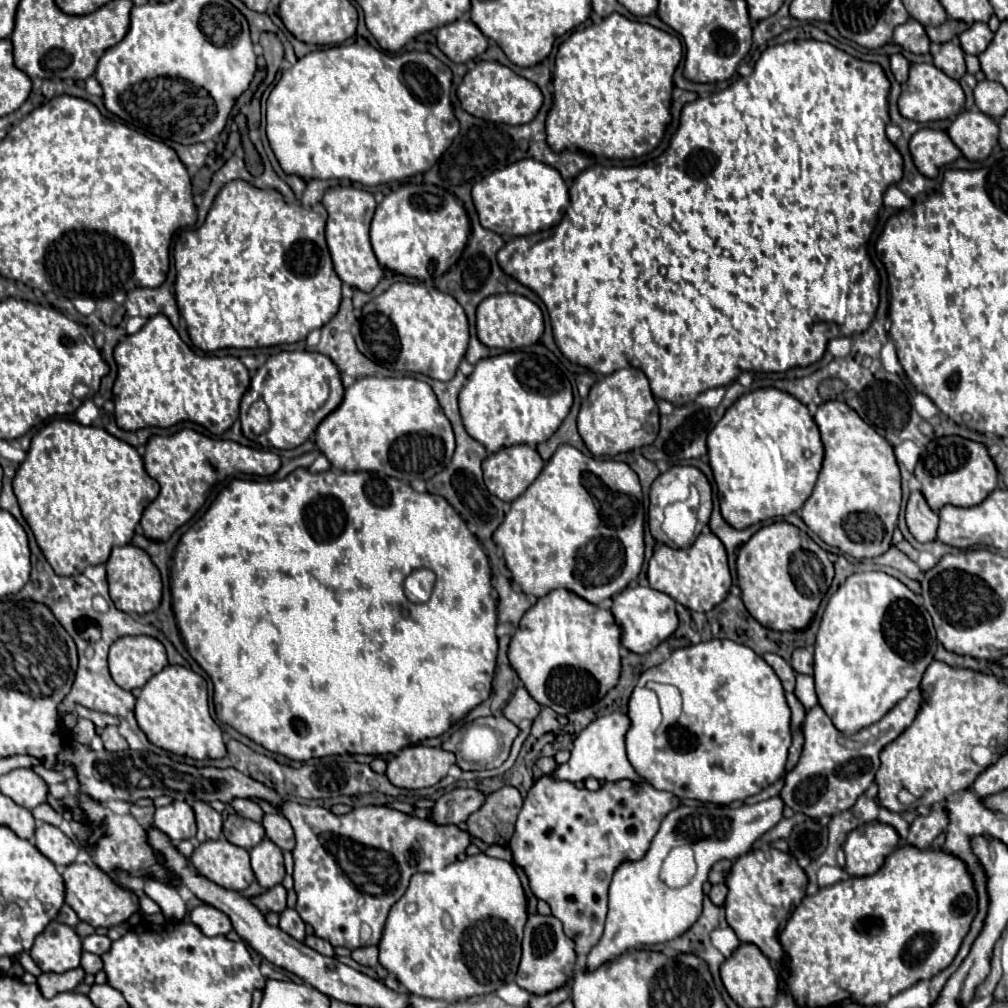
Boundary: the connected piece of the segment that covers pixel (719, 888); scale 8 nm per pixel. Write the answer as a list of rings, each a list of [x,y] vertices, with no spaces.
[[[723,883],[721,885],[713,885],[711,891],[709,891],[709,899],[717,907],[721,907],[725,903],[725,895],[727,895],[727,887]]]

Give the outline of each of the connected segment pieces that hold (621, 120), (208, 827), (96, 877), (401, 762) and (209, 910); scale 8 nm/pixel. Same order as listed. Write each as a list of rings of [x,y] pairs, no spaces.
[[[619,13],[605,17],[599,25],[573,31],[561,45],[555,57],[553,71],[553,107],[547,113],[545,135],[547,145],[555,151],[581,151],[603,155],[609,159],[635,159],[653,151],[665,127],[671,121],[671,91],[673,73],[683,57],[677,37],[655,29],[647,23],[625,19]]]
[[[203,801],[193,803],[193,811],[197,817],[197,841],[219,839],[221,837],[221,815]]]
[[[67,865],[63,871],[63,881],[65,881],[65,903],[73,907],[73,911],[79,915],[81,921],[89,923],[91,927],[115,927],[123,921],[127,921],[135,911],[139,911],[139,901],[131,891],[121,889],[113,879],[105,873],[99,871],[95,865]]]
[[[411,745],[389,759],[385,775],[395,787],[423,789],[439,783],[453,763],[455,755],[445,749]]]
[[[213,905],[195,907],[193,913],[191,913],[191,923],[195,923],[209,937],[227,935],[233,929],[231,919],[223,911],[219,911],[217,907],[213,907]]]

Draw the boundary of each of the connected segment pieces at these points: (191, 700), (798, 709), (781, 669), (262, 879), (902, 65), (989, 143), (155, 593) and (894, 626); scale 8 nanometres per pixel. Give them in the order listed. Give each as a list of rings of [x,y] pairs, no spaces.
[[[167,665],[163,671],[153,675],[135,705],[135,719],[147,739],[175,755],[191,759],[221,759],[225,757],[225,743],[221,727],[211,719],[207,705],[207,683],[195,671],[181,665]]]
[[[785,693],[785,699],[787,699],[787,705],[791,709],[791,725],[793,727],[799,727],[805,719],[805,711],[803,711],[803,705],[795,699],[793,693]]]
[[[765,653],[763,659],[767,661],[767,665],[775,671],[775,675],[781,679],[783,683],[783,689],[785,691],[793,691],[795,689],[795,671],[793,667],[779,655],[773,655],[773,653]]]
[[[265,837],[257,847],[251,849],[251,867],[259,885],[265,889],[281,883],[285,877],[283,853],[269,837]]]
[[[891,55],[891,73],[897,79],[897,83],[905,83],[907,81],[907,73],[909,73],[909,61],[903,55]]]
[[[963,111],[947,129],[951,141],[969,161],[985,161],[997,143],[997,123],[981,111]]]
[[[125,545],[125,547],[115,547],[111,551],[111,557],[105,563],[107,567],[107,581],[109,581],[109,595],[115,607],[127,613],[149,613],[155,611],[161,603],[161,575],[159,569],[153,565],[149,555],[135,547],[135,545]]]
[[[881,571],[855,573],[847,577],[847,581],[829,599],[817,633],[813,679],[819,705],[843,735],[857,733],[863,727],[877,723],[911,689],[919,687],[925,669],[933,661],[935,649],[935,629],[927,609],[923,607],[921,595],[915,595],[901,581]]]

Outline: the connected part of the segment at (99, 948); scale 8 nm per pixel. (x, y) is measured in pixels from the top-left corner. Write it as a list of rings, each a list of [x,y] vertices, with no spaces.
[[[89,935],[83,939],[83,949],[95,955],[103,955],[103,951],[107,951],[107,947],[111,947],[111,939],[107,935]]]

